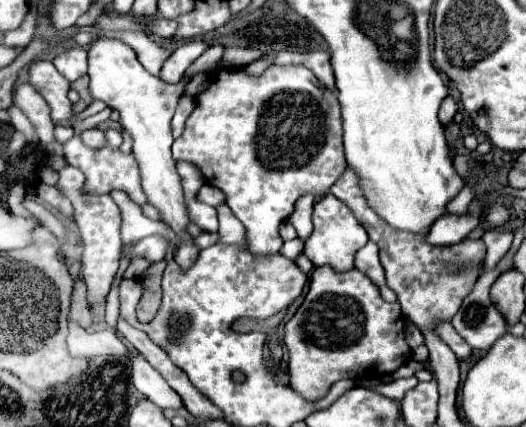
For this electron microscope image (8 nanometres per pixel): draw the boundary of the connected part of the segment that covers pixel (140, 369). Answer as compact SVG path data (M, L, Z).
M137 352L129 354L129 364L133 370L135 388L145 394L159 408L183 408L179 394L167 384L167 380Z

